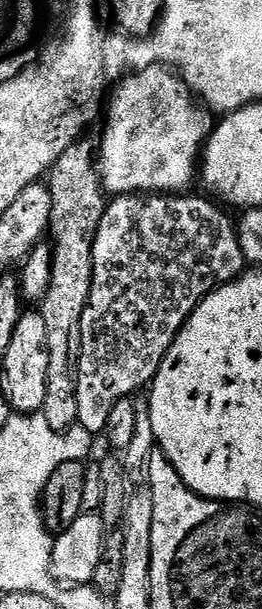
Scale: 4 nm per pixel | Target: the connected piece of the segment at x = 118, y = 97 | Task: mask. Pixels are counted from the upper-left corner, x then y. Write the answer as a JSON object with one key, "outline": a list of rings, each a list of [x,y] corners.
{"outline":[[[148,65],[144,71],[129,73],[115,83],[104,139],[98,142],[100,185],[109,195],[175,195],[187,191],[197,177],[202,147],[208,141],[210,122],[200,114],[197,99],[176,72],[163,65]]]}

